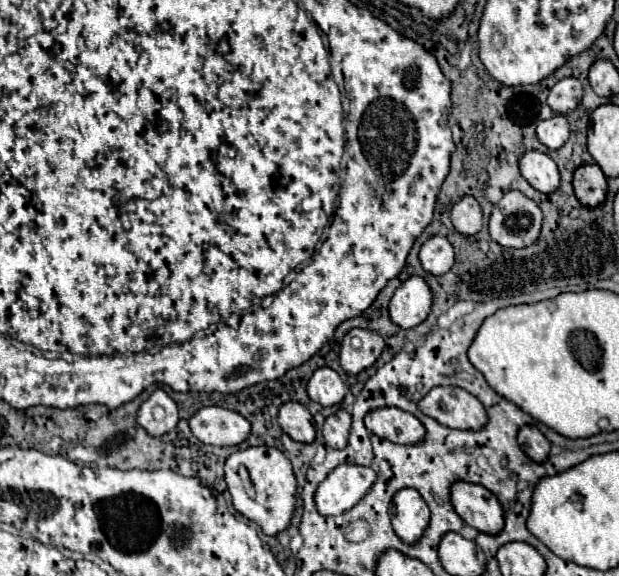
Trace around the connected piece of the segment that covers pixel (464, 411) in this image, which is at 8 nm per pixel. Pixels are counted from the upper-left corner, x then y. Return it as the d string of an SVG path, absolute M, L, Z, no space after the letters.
M434 387L418 401L418 409L452 429L480 431L488 423L484 405L460 387Z

